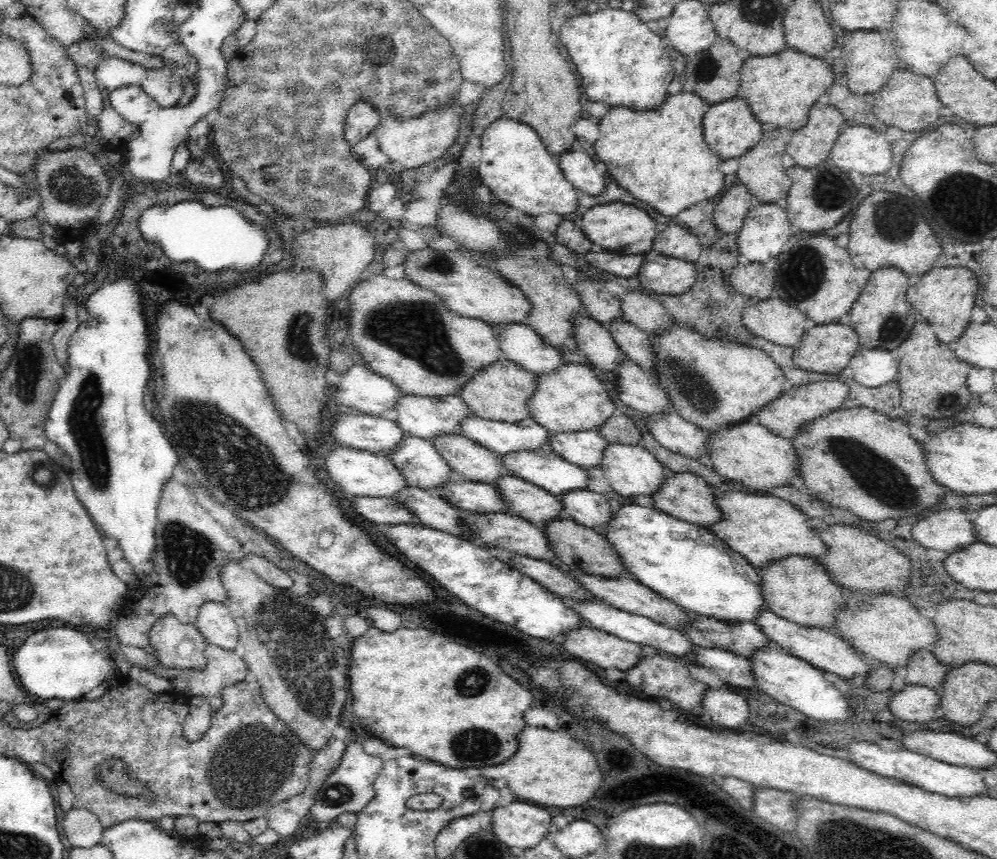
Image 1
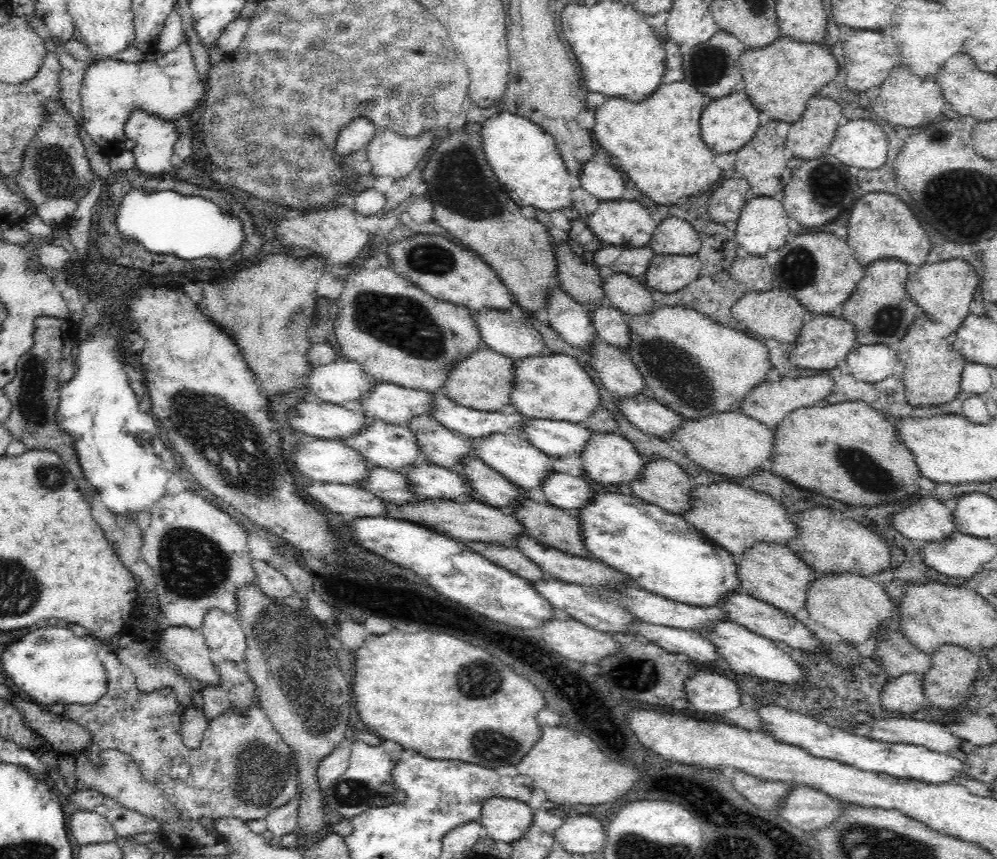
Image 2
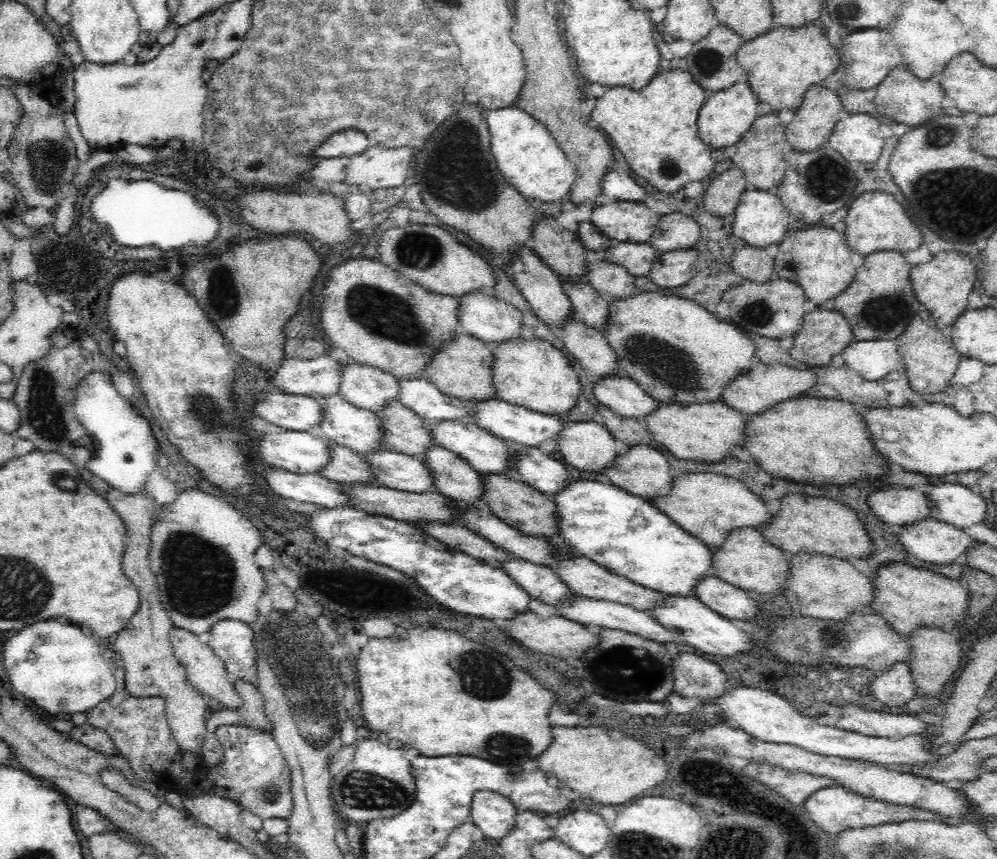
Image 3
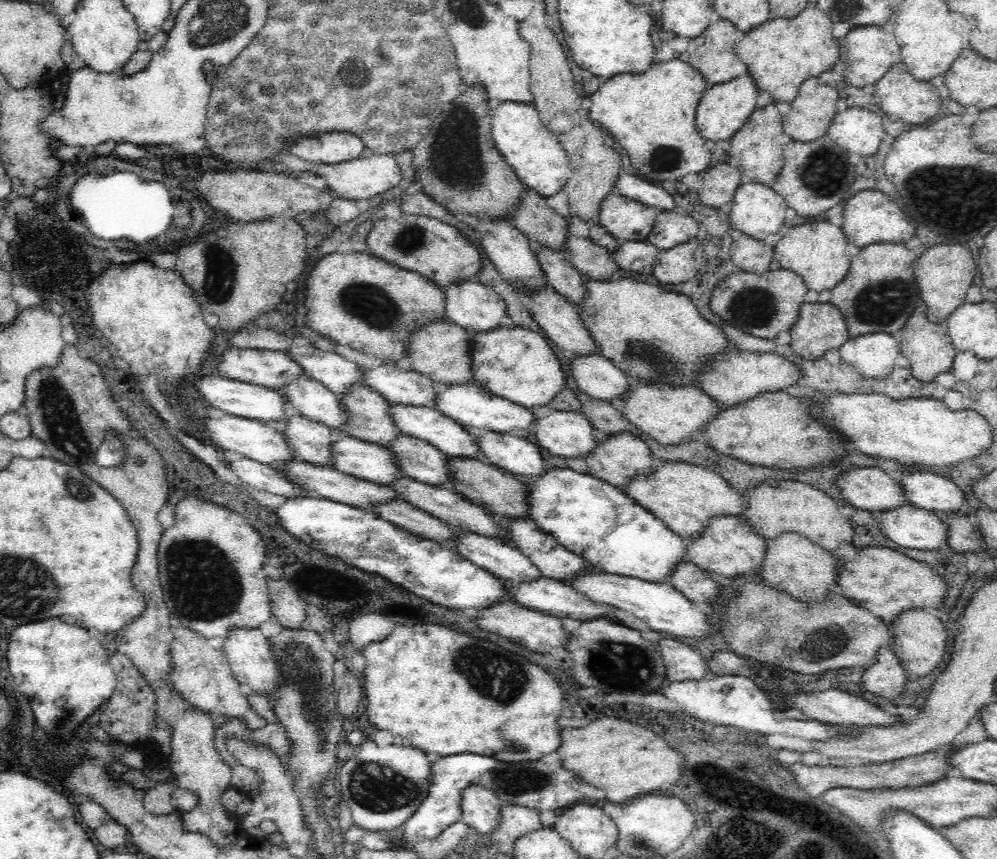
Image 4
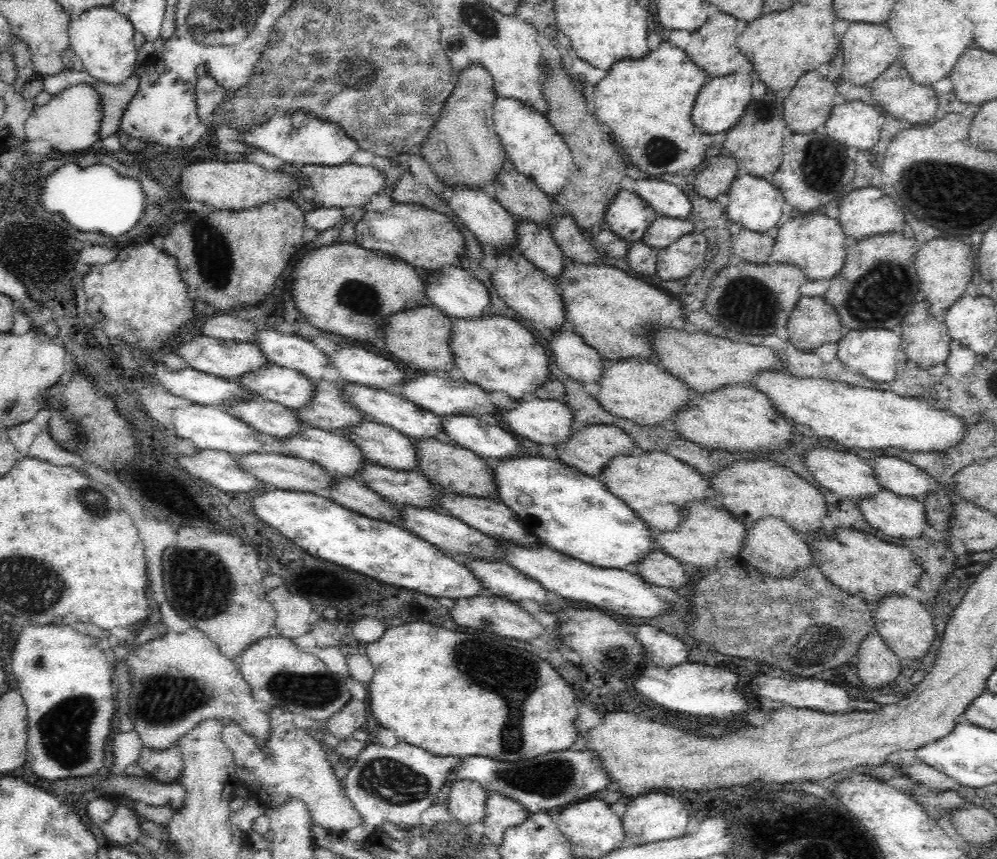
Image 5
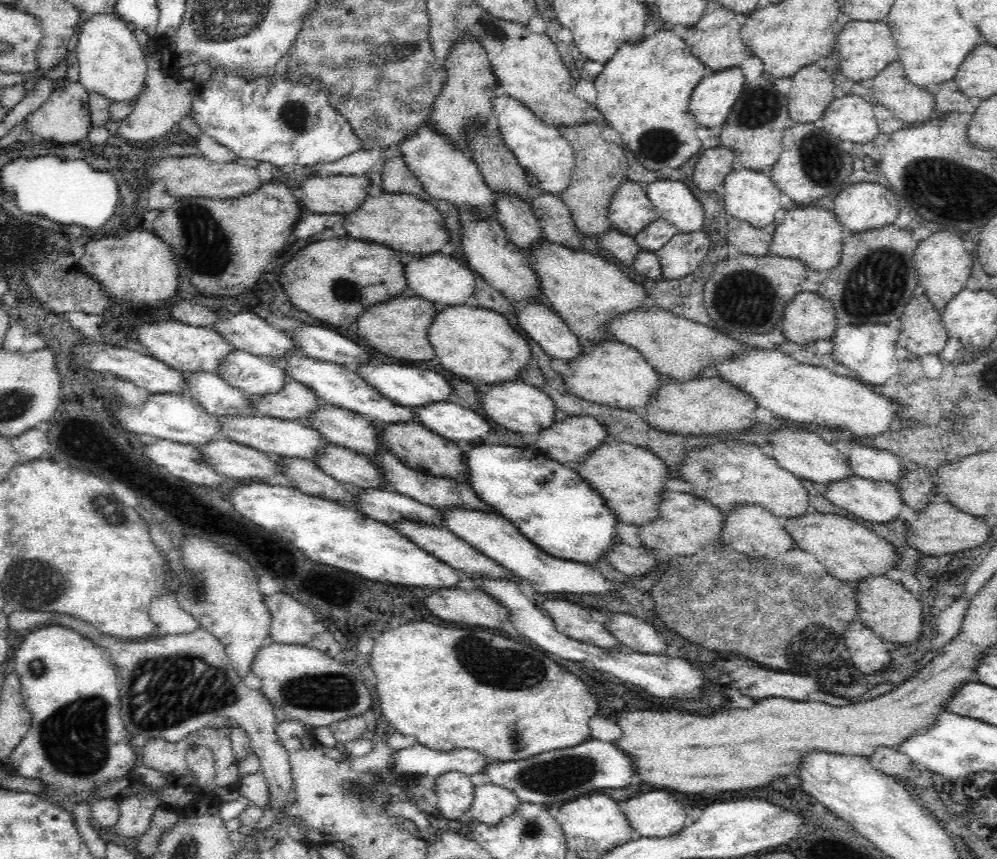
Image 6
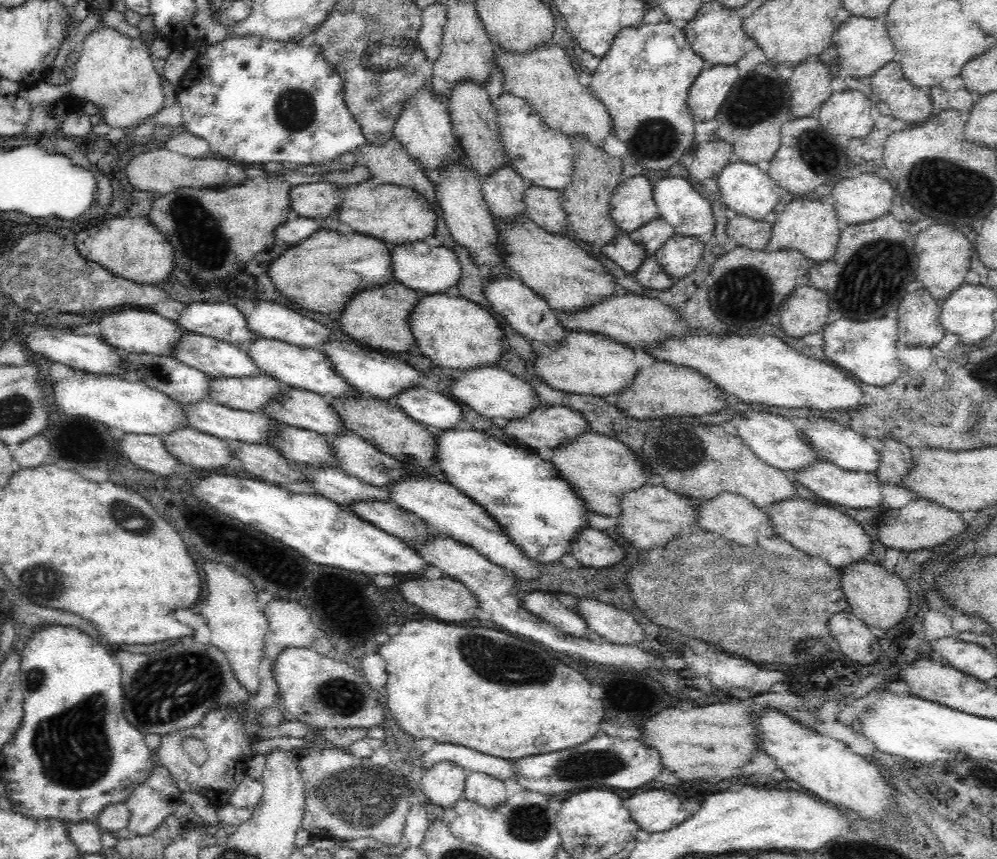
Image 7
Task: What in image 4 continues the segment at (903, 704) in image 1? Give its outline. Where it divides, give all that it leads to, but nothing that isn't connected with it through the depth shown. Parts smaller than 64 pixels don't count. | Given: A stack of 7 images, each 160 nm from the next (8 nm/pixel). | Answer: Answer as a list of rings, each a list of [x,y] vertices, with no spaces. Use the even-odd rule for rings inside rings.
[[[879,648],[877,661],[864,669],[864,690],[884,700],[894,700],[902,694],[907,675],[892,648]]]

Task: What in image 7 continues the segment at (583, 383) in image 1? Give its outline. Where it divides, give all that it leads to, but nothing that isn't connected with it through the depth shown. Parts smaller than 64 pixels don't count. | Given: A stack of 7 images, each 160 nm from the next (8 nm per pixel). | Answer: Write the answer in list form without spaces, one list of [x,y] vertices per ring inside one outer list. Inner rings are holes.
[[[444,293],[425,295],[420,306],[416,306],[416,310],[411,314],[410,324],[415,344],[422,350],[423,356],[427,357],[432,364],[436,364],[438,368],[455,368],[457,373],[465,373],[476,367],[494,367],[507,350],[504,346],[503,330],[492,313],[462,296],[452,298]]]

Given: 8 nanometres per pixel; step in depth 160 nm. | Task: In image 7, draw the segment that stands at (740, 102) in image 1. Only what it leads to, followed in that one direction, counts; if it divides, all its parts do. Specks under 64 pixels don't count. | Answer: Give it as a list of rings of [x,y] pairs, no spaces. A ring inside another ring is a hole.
[[[738,65],[702,69],[688,96],[688,108],[696,116],[694,119],[714,120],[738,79]]]

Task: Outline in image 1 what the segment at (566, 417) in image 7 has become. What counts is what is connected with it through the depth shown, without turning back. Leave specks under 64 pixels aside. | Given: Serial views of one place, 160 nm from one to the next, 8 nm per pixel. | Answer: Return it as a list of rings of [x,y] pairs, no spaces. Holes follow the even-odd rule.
[[[685,472],[666,478],[661,489],[656,494],[653,494],[653,498],[656,508],[661,512],[679,518],[684,522],[698,525],[702,529],[709,529],[710,526],[720,524],[724,520],[719,506],[715,503],[718,496],[715,496],[713,488],[697,474]]]

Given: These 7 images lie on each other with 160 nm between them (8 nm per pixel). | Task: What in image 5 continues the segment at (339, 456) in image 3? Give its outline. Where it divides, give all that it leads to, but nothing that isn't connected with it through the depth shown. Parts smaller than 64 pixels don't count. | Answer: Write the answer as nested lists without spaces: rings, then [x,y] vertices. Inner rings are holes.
[[[262,396],[247,403],[240,401],[235,405],[223,407],[234,418],[253,426],[264,435],[268,434],[268,436],[277,438],[281,442],[309,428],[303,420],[299,419],[297,411],[276,402],[270,402]]]

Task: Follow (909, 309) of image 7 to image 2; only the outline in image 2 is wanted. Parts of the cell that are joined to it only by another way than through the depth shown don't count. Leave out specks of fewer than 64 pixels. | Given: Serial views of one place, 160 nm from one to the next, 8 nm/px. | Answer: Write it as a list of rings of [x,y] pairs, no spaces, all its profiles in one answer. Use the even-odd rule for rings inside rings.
[[[926,315],[914,319],[910,325],[908,332],[898,344],[898,354],[902,354],[904,358],[900,358],[900,362],[904,364],[904,386],[906,386],[906,401],[915,407],[938,406],[952,402],[960,394],[960,376],[962,376],[962,368],[964,368],[963,356],[954,352],[953,346],[944,344],[946,337],[939,332],[939,326],[931,321]],[[952,352],[952,358],[942,358],[942,354]]]

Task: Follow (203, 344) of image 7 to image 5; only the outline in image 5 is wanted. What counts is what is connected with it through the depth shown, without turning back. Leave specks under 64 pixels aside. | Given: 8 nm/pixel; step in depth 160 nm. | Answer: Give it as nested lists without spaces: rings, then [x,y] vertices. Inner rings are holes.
[[[268,363],[261,369],[243,374],[237,380],[252,395],[262,396],[292,410],[309,407],[316,387],[301,372]]]

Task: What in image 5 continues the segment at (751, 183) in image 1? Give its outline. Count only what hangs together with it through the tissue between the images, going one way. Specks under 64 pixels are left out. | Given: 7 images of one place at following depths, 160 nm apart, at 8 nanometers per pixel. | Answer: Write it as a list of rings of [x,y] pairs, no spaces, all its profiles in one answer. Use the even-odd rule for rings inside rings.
[[[766,87],[760,98],[753,98],[742,118],[728,130],[723,143],[723,154],[732,157],[740,170],[747,175],[773,181],[773,174],[783,163],[783,140],[790,130],[783,117],[783,102],[778,93]]]

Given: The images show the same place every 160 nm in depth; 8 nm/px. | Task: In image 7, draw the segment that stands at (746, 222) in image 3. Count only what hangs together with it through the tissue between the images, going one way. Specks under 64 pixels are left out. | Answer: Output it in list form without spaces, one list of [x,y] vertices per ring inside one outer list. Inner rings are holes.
[[[734,159],[728,163],[718,174],[716,182],[719,186],[722,202],[727,208],[737,214],[746,215],[754,221],[763,221],[764,217],[774,211],[774,207],[780,200],[780,186],[770,178],[769,173],[758,169],[757,165],[751,165]]]

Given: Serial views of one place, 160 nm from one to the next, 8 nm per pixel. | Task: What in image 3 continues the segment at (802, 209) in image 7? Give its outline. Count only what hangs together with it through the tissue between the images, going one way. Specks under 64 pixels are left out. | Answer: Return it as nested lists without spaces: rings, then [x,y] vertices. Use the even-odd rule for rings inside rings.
[[[812,227],[809,229],[799,229],[792,231],[785,236],[784,240],[779,244],[779,252],[774,259],[775,277],[787,282],[796,283],[796,285],[804,289],[806,300],[810,300],[819,307],[828,302],[835,300],[850,286],[850,283],[855,282],[858,269],[853,264],[851,258],[852,252],[848,249],[845,242],[845,234],[837,232],[830,227]]]

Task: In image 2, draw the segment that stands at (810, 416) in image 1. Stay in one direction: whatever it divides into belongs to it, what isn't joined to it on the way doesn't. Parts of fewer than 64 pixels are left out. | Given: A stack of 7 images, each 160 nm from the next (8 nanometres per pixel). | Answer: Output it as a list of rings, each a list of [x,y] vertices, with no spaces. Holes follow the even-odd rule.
[[[775,376],[772,382],[760,384],[752,389],[746,398],[742,401],[740,412],[752,417],[768,428],[775,428],[782,422],[793,410],[813,407],[820,405],[821,402],[828,398],[832,389],[836,386],[830,376],[810,376],[810,378],[788,379]]]

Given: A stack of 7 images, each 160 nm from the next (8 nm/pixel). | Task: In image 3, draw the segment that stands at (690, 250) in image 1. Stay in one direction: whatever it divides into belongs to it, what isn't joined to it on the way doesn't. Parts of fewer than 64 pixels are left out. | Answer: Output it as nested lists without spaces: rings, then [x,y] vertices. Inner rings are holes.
[[[674,212],[674,214],[660,216],[649,244],[662,254],[695,249],[700,238],[698,223],[686,218],[684,214]]]

